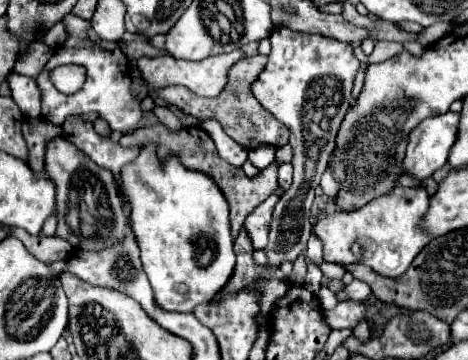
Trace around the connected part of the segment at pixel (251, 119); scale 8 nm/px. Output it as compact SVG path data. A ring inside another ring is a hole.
M256 54L256 56L246 56L238 62L234 62L234 66L228 70L228 84L222 90L222 94L218 94L216 98L202 98L196 96L194 92L190 92L184 86L176 86L176 88L168 88L168 90L158 90L156 96L178 106L180 110L184 110L186 114L198 118L198 120L206 120L206 118L216 118L224 132L236 140L240 146L252 150L258 148L260 144L272 144L272 146L284 146L288 144L288 136L290 132L286 130L286 126L282 126L282 122L278 118L274 118L274 114L270 114L266 108L260 106L260 102L254 98L250 86L252 82L258 78L260 70L266 66L268 56Z

